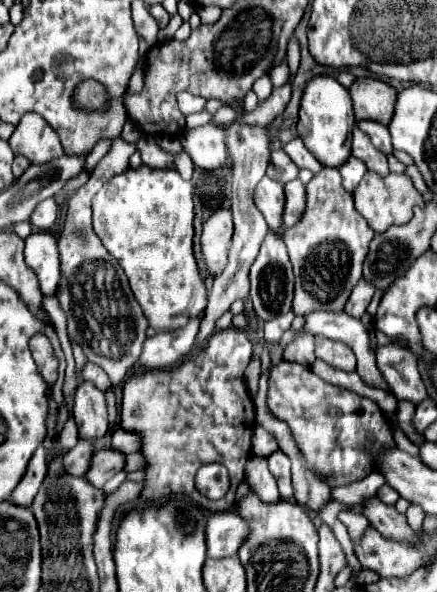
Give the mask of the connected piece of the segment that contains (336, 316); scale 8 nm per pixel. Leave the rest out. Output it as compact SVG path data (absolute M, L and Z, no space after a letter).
M313 311L305 315L305 333L311 335L325 335L327 339L337 339L345 345L349 345L357 357L357 373L359 377L373 387L389 389L385 385L385 379L379 375L379 369L375 369L373 351L369 347L369 333L363 327L363 323L355 317L349 317L343 311Z

